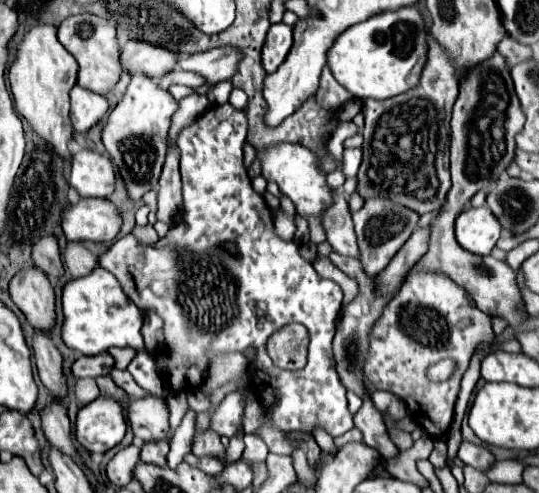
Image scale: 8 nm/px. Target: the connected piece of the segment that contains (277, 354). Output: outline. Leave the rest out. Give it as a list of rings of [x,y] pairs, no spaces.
[[[287,324],[267,340],[267,352],[275,366],[283,370],[299,370],[307,364],[307,328]]]

